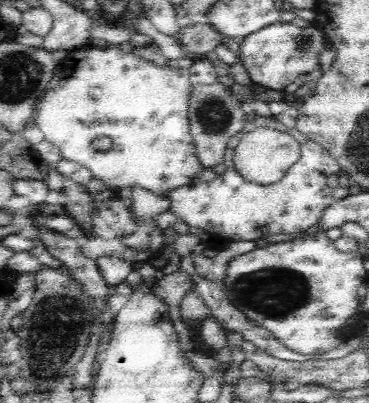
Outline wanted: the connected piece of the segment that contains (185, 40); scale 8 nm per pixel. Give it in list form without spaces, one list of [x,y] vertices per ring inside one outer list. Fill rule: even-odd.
[[[209,22],[197,23],[182,28],[179,43],[190,56],[205,57],[207,52],[224,44],[224,38],[225,34],[218,32]]]

